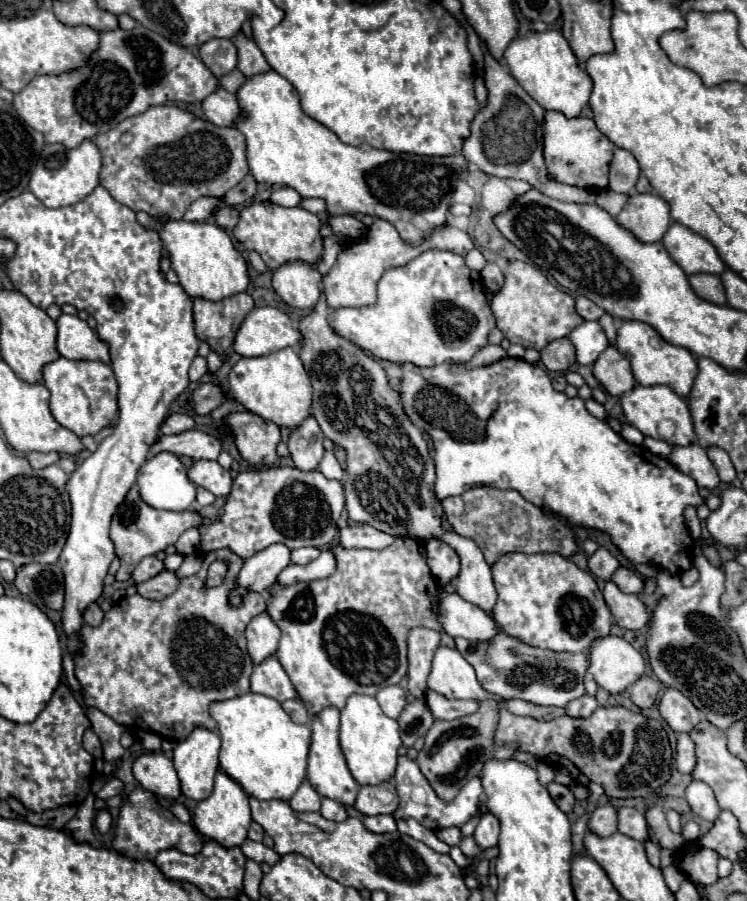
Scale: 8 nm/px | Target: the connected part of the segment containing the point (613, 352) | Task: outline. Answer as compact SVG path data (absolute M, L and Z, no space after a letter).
M612 345L596 359L592 373L600 381L600 385L616 397L636 385L636 379L630 371L630 361Z

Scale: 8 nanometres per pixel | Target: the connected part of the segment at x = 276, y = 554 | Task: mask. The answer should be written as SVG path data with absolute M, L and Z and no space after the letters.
M274 543L260 553L244 561L244 567L238 575L238 587L232 591L232 605L240 605L244 589L258 593L268 593L280 571L290 563L290 549L282 543Z

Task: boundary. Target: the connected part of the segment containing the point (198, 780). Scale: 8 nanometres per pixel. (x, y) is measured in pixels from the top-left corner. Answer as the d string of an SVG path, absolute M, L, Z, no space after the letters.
M196 727L184 741L174 747L174 767L182 785L182 795L202 801L212 793L218 771L220 737L210 729Z

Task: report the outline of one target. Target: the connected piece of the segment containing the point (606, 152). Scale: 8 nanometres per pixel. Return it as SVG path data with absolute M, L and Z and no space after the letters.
M546 111L544 123L544 157L548 171L560 183L584 187L584 189L606 189L608 187L608 163L612 161L614 145L598 129L594 119L574 117L568 119L560 111Z

